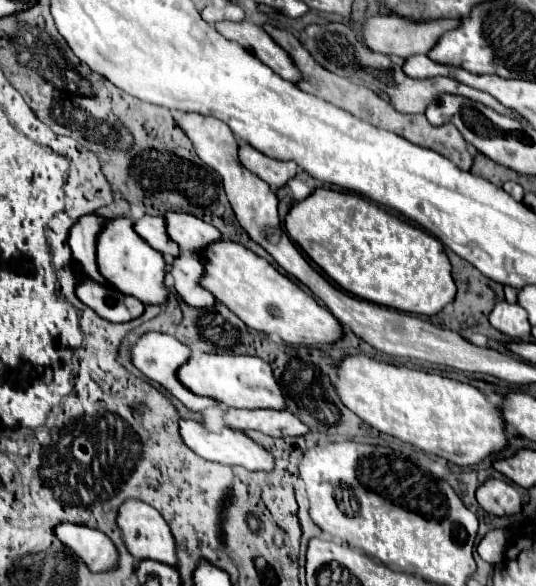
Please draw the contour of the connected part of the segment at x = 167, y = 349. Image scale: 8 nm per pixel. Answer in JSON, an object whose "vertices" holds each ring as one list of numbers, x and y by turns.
{"vertices":[[144,333,132,347,130,347,130,357,132,357,132,365,144,373,148,379,152,379,154,383,162,385,168,393,172,393,178,401,182,401,190,411,202,411,206,407,214,407,214,399,206,399,200,395,194,395,190,391,186,391,178,379,174,379,174,371,180,367,180,363,186,363,186,359,190,357,190,349,184,347,184,343,180,343,178,339,174,339,172,335,166,333]]}

